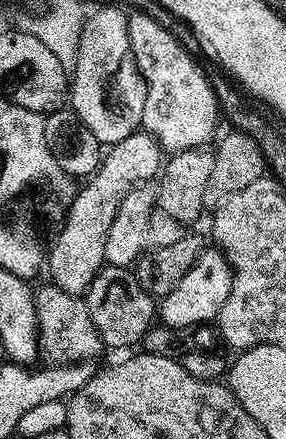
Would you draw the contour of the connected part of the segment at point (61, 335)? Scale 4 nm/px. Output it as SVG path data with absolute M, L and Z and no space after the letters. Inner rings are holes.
M44 283L35 289L35 306L39 324L39 351L48 357L51 365L73 365L77 361L95 361L105 346L93 319L89 319L89 307L82 296L61 291L61 287Z

